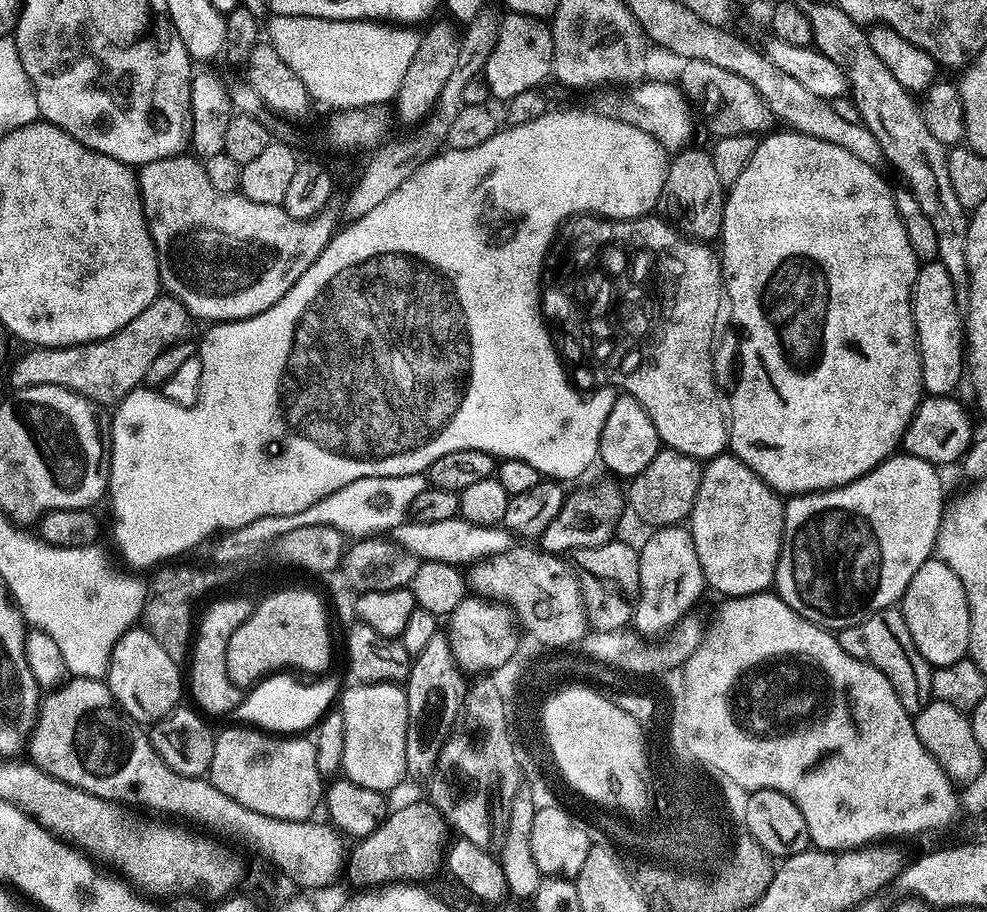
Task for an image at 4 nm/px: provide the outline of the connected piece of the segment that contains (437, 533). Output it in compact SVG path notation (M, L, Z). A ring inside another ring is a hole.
M463 518L447 520L446 522L414 522L409 519L393 528L390 536L397 544L410 550L410 554L417 556L420 561L433 560L455 566L471 566L477 560L485 560L494 554L502 554L514 547L514 537L507 528L503 526L495 528L478 526Z

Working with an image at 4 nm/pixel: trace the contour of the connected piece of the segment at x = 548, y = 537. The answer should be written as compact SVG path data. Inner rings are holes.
M592 484L577 492L569 491L562 510L558 510L558 518L554 518L554 522L550 522L540 535L539 547L545 552L567 554L579 548L597 548L607 544L617 535L616 523L623 512L626 512L625 493L621 489L619 492L612 484Z

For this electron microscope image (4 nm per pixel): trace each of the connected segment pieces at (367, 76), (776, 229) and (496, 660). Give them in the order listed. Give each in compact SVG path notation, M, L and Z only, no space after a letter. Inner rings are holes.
M269 15L268 32L270 42L274 46L274 50L278 50L278 54L282 54L282 62L286 62L286 66L290 66L290 70L294 70L294 74L298 74L298 78L302 78L302 86L306 86L309 97L313 101L316 100L320 104L329 104L327 107L332 110L342 108L365 108L371 104L387 105L389 102L395 101L396 92L402 86L402 80L409 69L410 62L413 61L414 54L417 53L421 33L413 30L408 26L389 26L384 22L373 22L371 20L327 20L326 18L314 18L313 16L278 16Z
M779 130L773 131L771 134L765 135L757 143L754 154L746 166L746 170L742 170L740 177L727 189L724 202L724 225L718 237L718 245L720 244L720 248L718 247L718 259L722 277L722 292L726 297L727 307L728 304L732 307L732 316L736 319L737 326L744 331L744 341L740 344L740 377L736 380L736 389L732 392L732 401L729 404L727 401L726 404L728 448L731 455L737 456L743 464L750 466L750 470L754 470L754 474L758 474L758 478L762 478L762 482L769 484L778 494L783 494L785 497L791 498L810 492L827 492L830 488L840 488L843 484L854 482L859 476L864 476L870 470L874 470L883 460L893 455L901 447L906 430L914 418L916 408L920 405L921 399L925 395L925 390L924 383L922 382L920 349L916 347L916 323L912 317L912 287L916 281L918 261L914 250L910 250L910 238L906 238L906 226L902 226L902 218L898 214L894 188L891 188L879 176L881 173L877 169L866 166L866 162L854 158L854 154L850 154L850 150L842 150L842 146L834 146L834 142L822 142L822 138L810 138L801 132L793 132L791 130L780 131L784 132L779 132Z
M468 594L447 617L446 635L461 672L489 674L509 657L513 641L518 637L518 624L511 608L499 602L485 600L475 594Z

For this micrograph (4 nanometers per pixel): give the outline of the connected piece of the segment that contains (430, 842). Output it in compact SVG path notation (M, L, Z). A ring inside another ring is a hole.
M421 798L413 804L404 804L401 808L393 807L385 816L383 822L374 830L374 834L359 837L352 848L352 853L346 856L346 880L353 884L356 890L372 890L377 886L387 886L397 882L428 882L436 871L441 871L446 860L446 849L450 844L450 825L442 813L427 799Z

